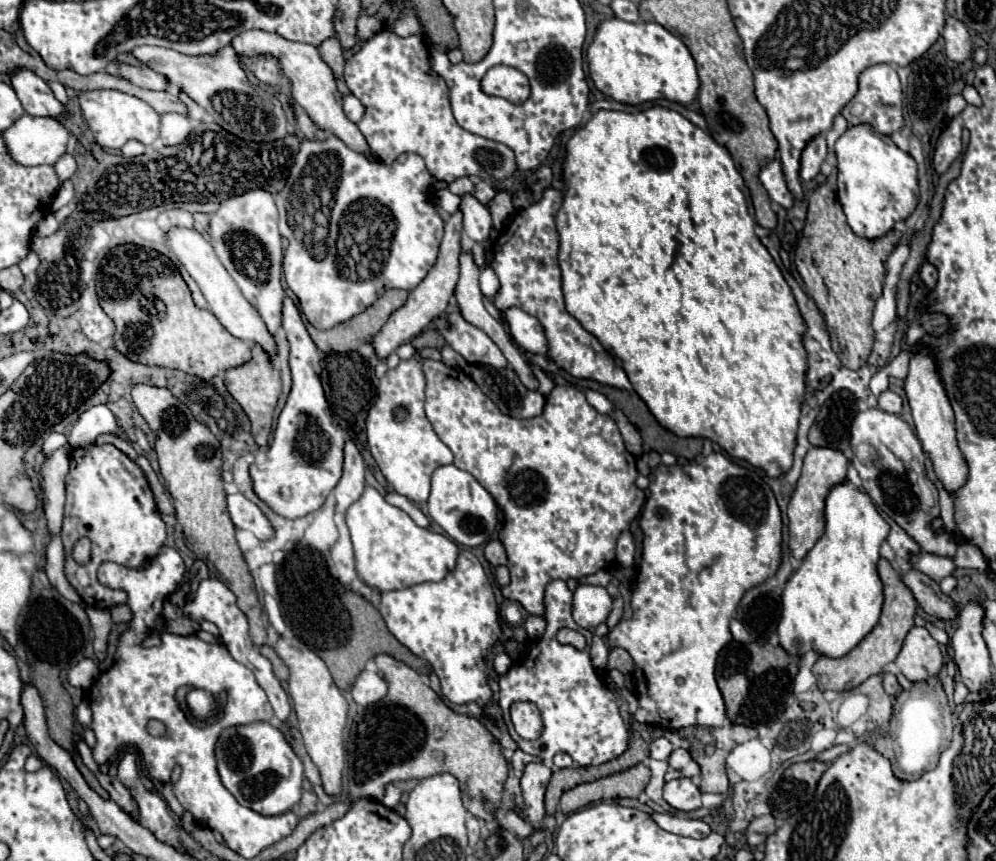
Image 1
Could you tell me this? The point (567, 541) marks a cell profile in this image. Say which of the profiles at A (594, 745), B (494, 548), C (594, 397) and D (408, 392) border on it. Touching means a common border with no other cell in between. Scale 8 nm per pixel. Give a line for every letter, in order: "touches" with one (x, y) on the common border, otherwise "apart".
A: touches (544, 591)
B: touches (504, 549)
C: touches (593, 406)
D: touches (425, 412)

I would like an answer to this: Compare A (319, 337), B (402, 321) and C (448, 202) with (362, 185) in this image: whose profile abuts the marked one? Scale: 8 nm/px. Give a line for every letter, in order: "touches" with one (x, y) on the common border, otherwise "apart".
A: touches (358, 313)
B: touches (436, 256)
C: touches (435, 204)

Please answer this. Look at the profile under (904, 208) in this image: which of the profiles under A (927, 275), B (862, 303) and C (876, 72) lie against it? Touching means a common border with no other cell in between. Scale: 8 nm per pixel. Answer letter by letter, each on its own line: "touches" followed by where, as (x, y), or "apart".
A: apart
B: touches (863, 236)
C: touches (870, 127)

